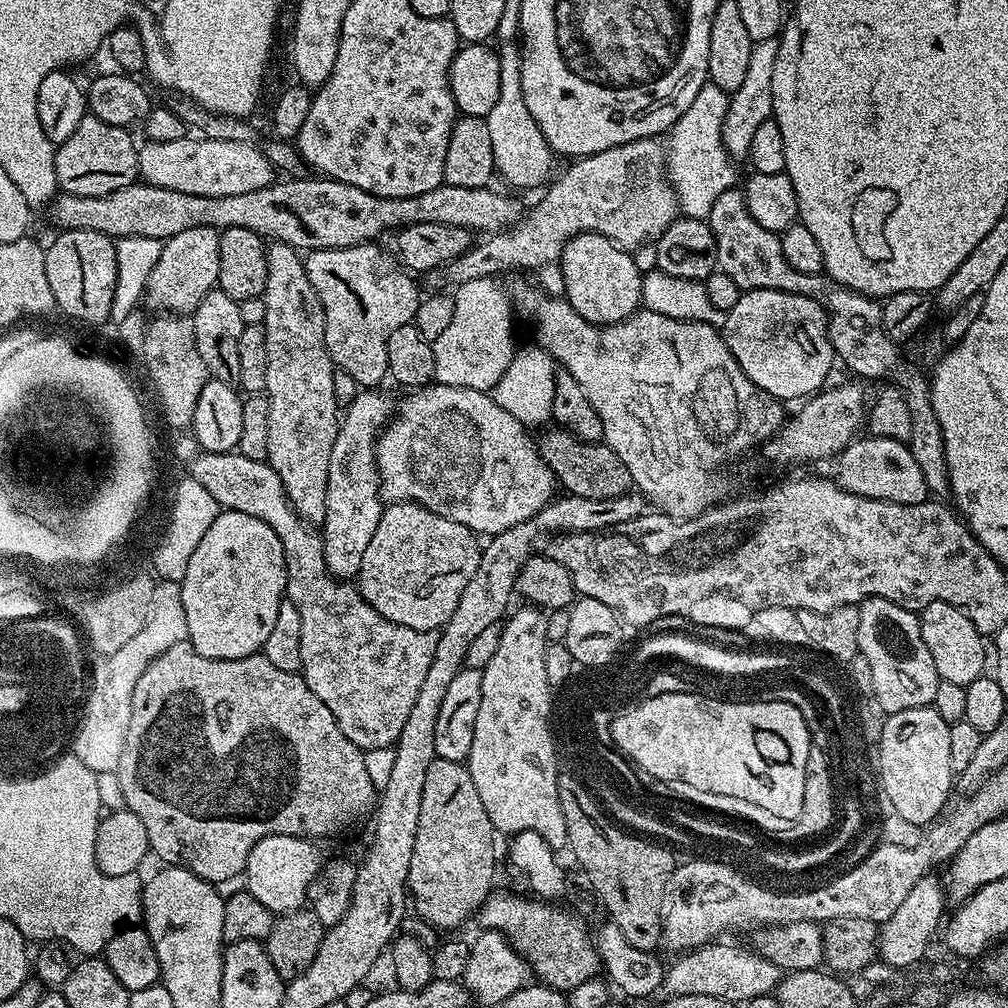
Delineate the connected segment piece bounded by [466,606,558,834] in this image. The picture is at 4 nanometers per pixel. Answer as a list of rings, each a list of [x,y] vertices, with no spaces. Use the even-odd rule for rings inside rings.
[[[535,606],[524,607],[528,608],[513,611],[503,621],[498,650],[494,650],[490,662],[482,670],[482,706],[478,706],[474,742],[466,761],[470,778],[474,778],[474,787],[478,789],[478,798],[482,798],[482,806],[486,806],[486,814],[497,833],[522,833],[520,804],[516,804],[514,786],[518,778],[534,778],[534,758],[530,758],[534,750],[528,752],[528,746],[534,748],[532,740],[536,740],[532,732],[536,730],[538,734],[536,748],[544,748],[542,754],[558,754],[554,736],[544,738],[542,734],[552,716],[554,691],[546,678],[546,646],[550,642],[546,634],[548,618]]]

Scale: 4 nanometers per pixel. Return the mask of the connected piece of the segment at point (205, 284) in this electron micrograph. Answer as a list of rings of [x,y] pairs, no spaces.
[[[194,226],[174,234],[162,243],[162,254],[150,270],[146,304],[160,314],[191,314],[198,302],[220,283],[220,232],[206,226]]]

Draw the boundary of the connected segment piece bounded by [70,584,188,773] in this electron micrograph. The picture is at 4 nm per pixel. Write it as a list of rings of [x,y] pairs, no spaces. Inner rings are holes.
[[[164,584],[156,589],[152,613],[154,618],[138,643],[130,643],[128,648],[100,664],[92,704],[89,705],[88,713],[78,720],[78,727],[70,741],[70,752],[91,772],[116,771],[118,758],[122,758],[122,742],[126,742],[126,726],[130,726],[134,688],[138,686],[138,678],[142,678],[142,670],[146,670],[146,666],[151,660],[158,658],[158,654],[170,650],[170,646],[183,644],[188,640],[188,635],[184,632],[186,610],[182,608],[182,593],[173,584]]]

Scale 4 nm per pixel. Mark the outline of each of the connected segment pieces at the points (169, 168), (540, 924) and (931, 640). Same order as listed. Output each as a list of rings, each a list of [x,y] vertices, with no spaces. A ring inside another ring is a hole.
[[[185,138],[170,142],[148,140],[144,144],[141,143],[138,148],[138,172],[143,183],[206,198],[250,194],[250,190],[262,190],[273,184],[272,163],[261,149],[259,152],[255,148],[255,143],[199,139]]]
[[[493,891],[480,905],[479,927],[501,932],[508,937],[539,983],[553,988],[555,992],[567,994],[574,990],[574,986],[582,986],[582,982],[597,979],[602,968],[600,956],[596,952],[590,928],[588,932],[578,913],[571,912],[568,908],[559,908],[559,903],[533,898],[528,894],[515,896],[512,892],[500,891]]]
[[[930,602],[926,607],[919,609],[920,629],[922,630],[922,642],[926,642],[926,650],[930,650],[930,658],[934,658],[934,670],[940,675],[941,680],[955,682],[958,686],[967,688],[974,678],[985,675],[984,652],[986,656],[985,637],[950,602]]]

